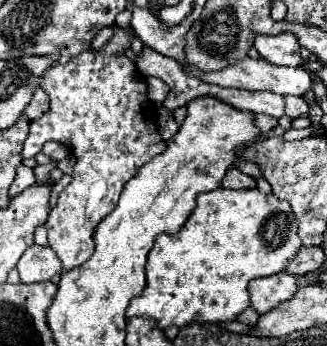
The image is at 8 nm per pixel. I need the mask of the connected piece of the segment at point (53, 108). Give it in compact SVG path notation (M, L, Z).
M82 51L66 65L50 67L42 77L42 89L50 97L50 109L30 123L22 157L36 157L46 141L64 143L78 157L72 183L58 195L58 203L46 221L50 249L70 271L92 255L94 229L114 211L126 181L144 163L160 155L166 143L154 125L154 107L146 103L146 81L126 55Z

